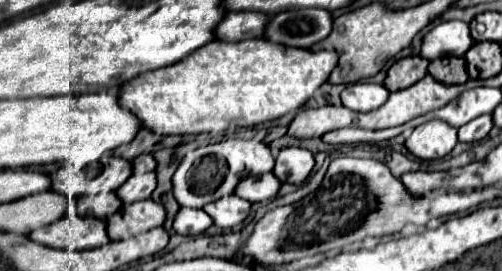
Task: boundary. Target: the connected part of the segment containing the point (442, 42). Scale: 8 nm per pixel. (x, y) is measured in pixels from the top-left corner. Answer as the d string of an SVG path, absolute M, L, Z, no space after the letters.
M443 21L435 25L429 33L425 33L421 41L421 57L423 59L439 59L443 55L463 57L467 49L473 45L469 35L469 25L463 21Z

